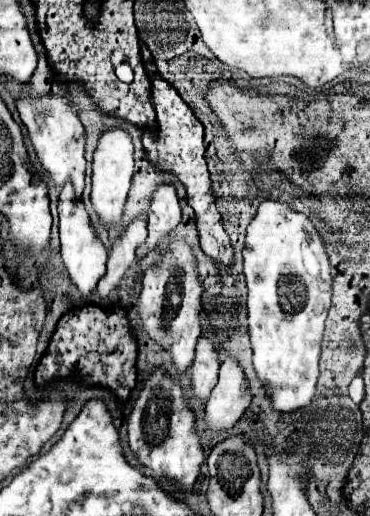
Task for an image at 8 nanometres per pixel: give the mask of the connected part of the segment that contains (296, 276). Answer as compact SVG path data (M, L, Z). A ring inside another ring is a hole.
M263 202L247 226L245 250L243 250L243 272L247 278L249 298L249 338L253 348L253 366L261 382L265 382L265 390L273 400L273 406L279 414L293 414L299 408L311 404L315 394L315 384L319 376L319 350L323 324L327 318L327 310L331 304L331 272L329 258L325 246L315 232L311 220L291 210L281 202Z

